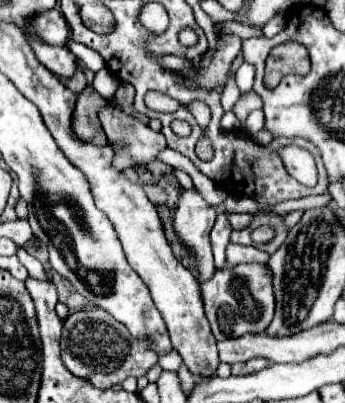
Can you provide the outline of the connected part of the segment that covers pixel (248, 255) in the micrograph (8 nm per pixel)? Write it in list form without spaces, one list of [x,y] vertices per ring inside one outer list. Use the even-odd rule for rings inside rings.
[[[228,247],[226,249],[226,261],[228,267],[240,265],[240,263],[266,263],[270,255],[260,249],[250,249],[250,247]]]

